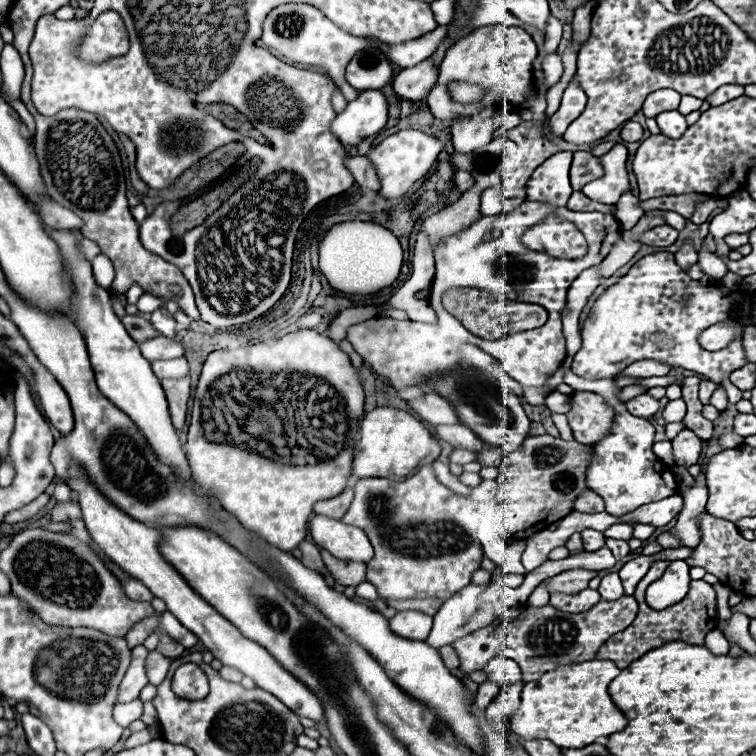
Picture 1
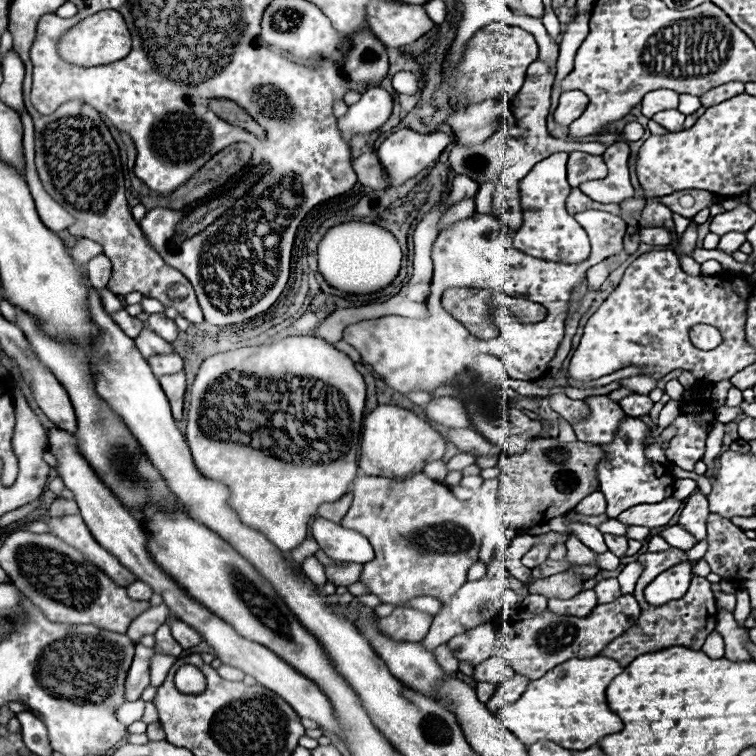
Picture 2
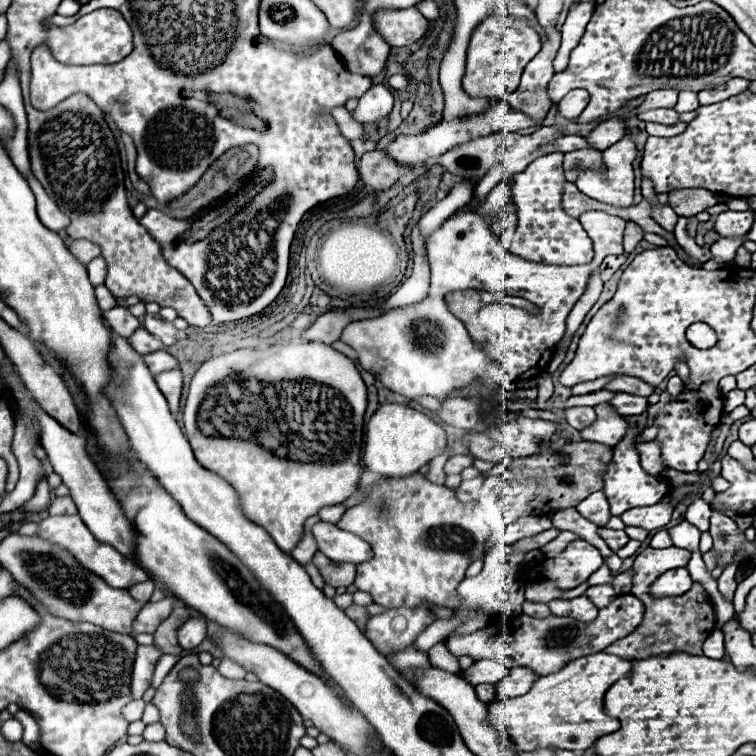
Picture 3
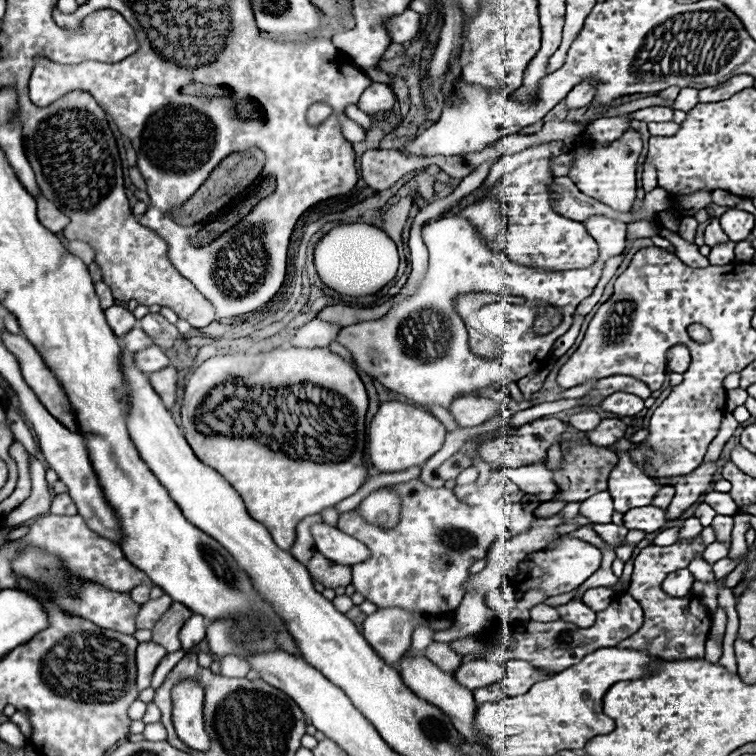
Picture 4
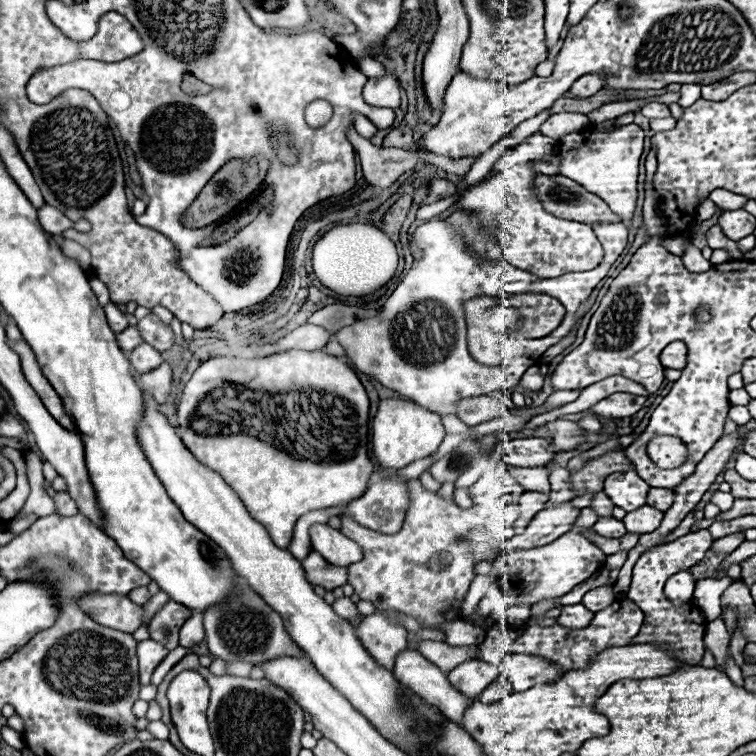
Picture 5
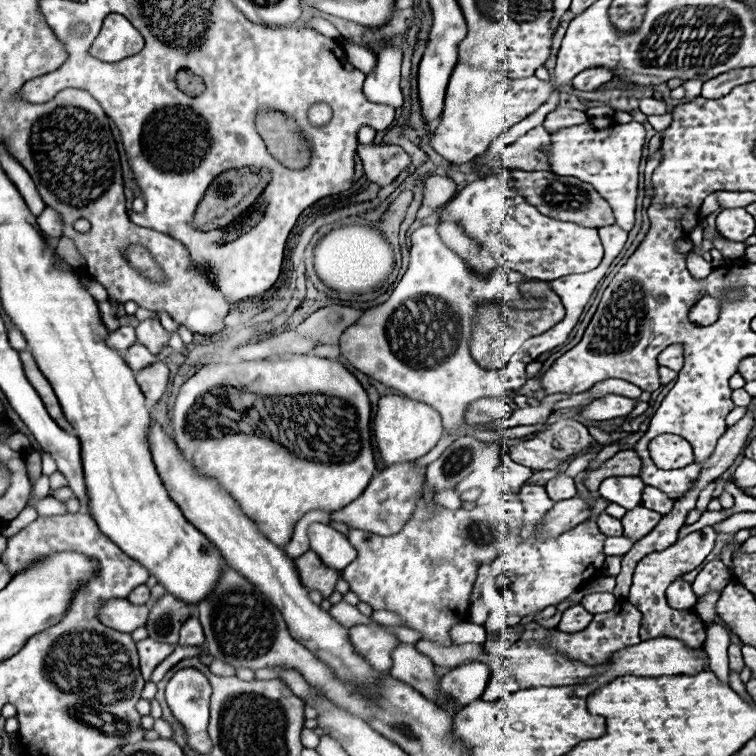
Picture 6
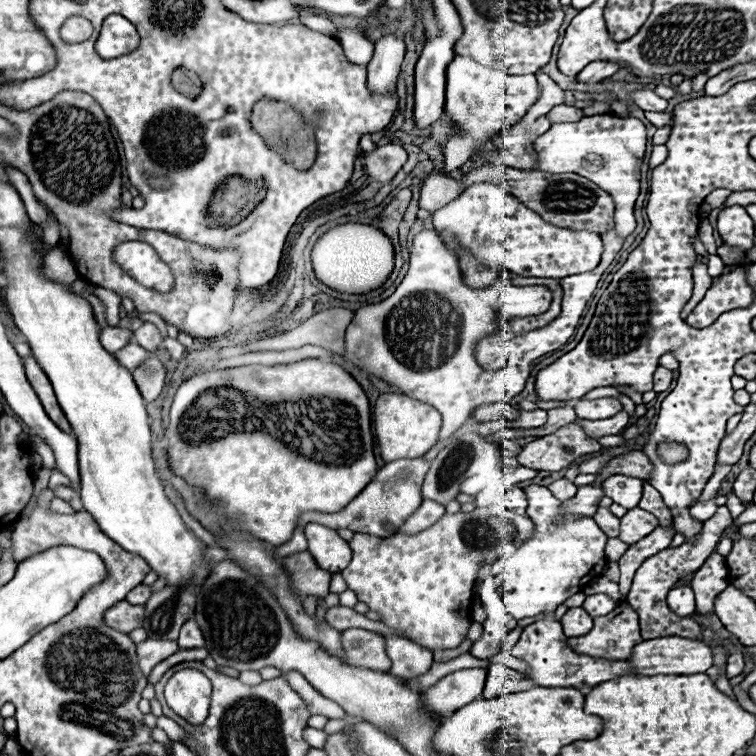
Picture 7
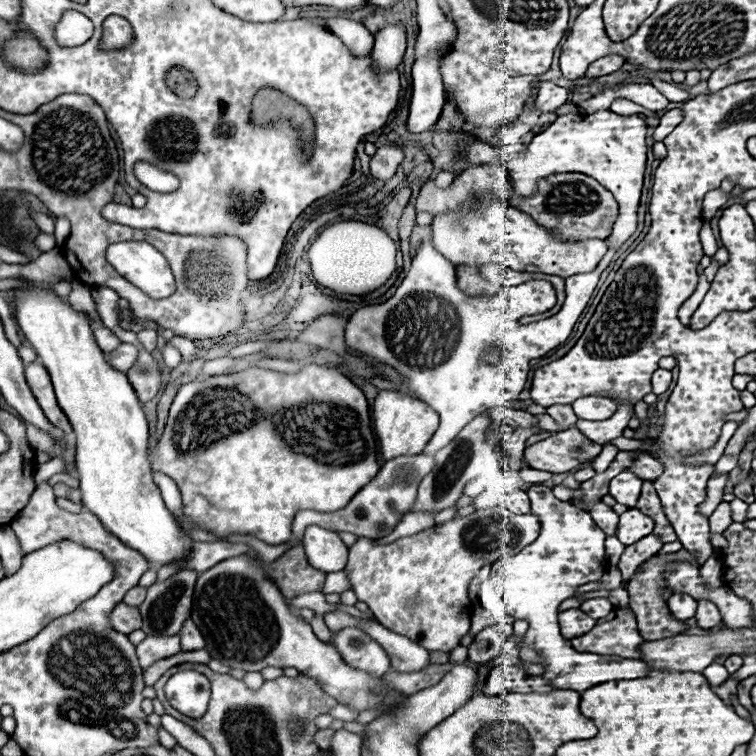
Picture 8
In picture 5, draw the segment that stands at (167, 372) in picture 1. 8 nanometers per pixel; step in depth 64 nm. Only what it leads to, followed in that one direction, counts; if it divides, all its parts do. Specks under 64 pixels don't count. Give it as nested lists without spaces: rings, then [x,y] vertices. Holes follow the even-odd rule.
[[[142,344],[142,346],[138,346],[136,350],[132,350],[132,352],[128,354],[128,360],[130,360],[132,370],[134,370],[136,374],[150,372],[150,370],[158,368],[160,364],[164,364],[162,354],[160,354],[156,348],[152,348],[150,344]]]

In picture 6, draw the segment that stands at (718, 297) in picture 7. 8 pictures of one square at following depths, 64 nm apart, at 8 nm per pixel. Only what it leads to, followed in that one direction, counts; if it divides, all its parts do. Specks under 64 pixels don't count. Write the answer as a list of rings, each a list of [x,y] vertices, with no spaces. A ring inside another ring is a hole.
[[[704,296],[702,300],[698,300],[698,304],[690,310],[690,320],[698,326],[706,326],[712,324],[718,318],[718,300]]]

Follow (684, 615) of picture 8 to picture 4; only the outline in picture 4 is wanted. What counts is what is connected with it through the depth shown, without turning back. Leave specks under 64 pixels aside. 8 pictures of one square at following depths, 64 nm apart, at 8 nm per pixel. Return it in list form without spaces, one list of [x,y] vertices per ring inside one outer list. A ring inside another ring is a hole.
[[[684,568],[684,570],[676,570],[676,572],[670,572],[664,582],[660,584],[662,592],[670,594],[670,596],[686,596],[686,592],[692,590],[692,584],[694,584],[694,578],[692,574]]]

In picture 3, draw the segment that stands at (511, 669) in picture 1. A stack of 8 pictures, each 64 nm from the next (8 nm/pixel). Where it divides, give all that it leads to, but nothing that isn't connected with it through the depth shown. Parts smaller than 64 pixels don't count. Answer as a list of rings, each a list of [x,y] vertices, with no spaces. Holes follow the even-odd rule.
[[[478,660],[468,670],[464,670],[464,680],[472,686],[478,684],[500,684],[508,676],[508,668],[502,666],[498,660]]]

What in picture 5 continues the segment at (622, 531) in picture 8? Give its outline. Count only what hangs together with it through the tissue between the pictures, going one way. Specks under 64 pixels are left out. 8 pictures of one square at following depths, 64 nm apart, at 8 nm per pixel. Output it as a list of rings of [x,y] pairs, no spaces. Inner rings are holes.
[[[646,506],[646,508],[636,508],[634,512],[628,512],[622,522],[628,532],[648,534],[658,528],[658,524],[662,522],[662,516],[664,516],[664,512],[660,512],[652,506]]]

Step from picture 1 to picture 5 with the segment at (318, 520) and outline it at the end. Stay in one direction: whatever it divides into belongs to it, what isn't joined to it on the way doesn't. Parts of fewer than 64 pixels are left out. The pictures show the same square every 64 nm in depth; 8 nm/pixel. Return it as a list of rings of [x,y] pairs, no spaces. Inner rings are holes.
[[[314,524],[310,528],[310,538],[312,548],[334,566],[350,566],[362,560],[362,548],[328,524]]]

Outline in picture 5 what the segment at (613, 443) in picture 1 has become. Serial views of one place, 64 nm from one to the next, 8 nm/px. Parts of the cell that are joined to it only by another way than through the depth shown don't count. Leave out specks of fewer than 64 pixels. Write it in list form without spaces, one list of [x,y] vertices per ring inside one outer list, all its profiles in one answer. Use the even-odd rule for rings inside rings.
[[[636,470],[614,472],[604,480],[604,492],[618,508],[626,512],[644,506],[648,490],[650,486],[636,474]]]

